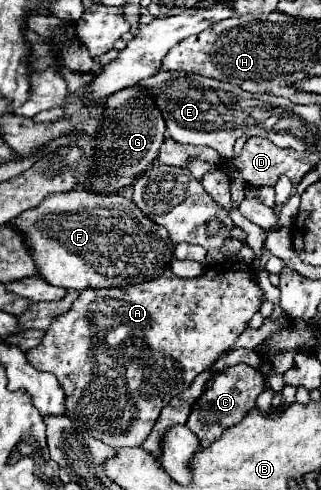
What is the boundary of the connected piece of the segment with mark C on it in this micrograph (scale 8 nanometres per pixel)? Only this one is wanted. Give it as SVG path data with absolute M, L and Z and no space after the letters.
M244 363L234 365L234 367L228 367L228 369L216 373L210 379L204 395L194 403L186 427L190 427L190 431L196 433L196 437L200 439L200 445L202 447L208 447L216 439L220 439L220 435L228 427L240 423L246 417L246 413L250 409L254 409L256 397L262 391L264 391L264 377L256 369L252 369L252 367L244 365Z

